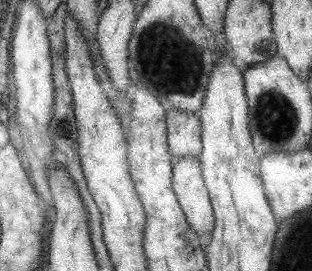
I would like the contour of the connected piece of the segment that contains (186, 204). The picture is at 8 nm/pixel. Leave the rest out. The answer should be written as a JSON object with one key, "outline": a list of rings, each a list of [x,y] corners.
{"outline":[[[182,157],[173,163],[173,190],[180,207],[198,237],[214,229],[213,205],[203,180],[199,157]]]}

